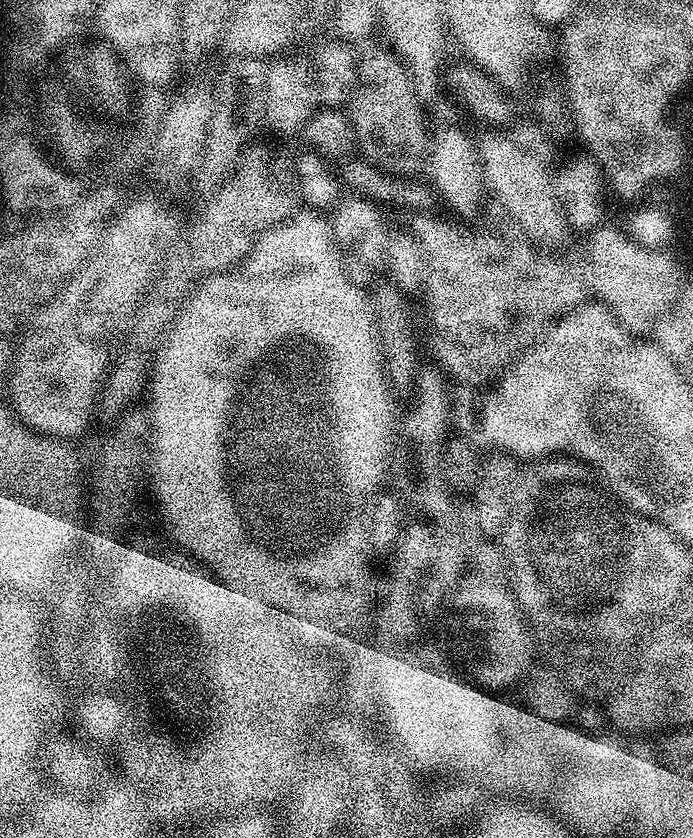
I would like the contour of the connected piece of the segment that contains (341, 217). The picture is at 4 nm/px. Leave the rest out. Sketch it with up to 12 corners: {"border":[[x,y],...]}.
{"border":[[348,194],[330,218],[347,277],[381,279],[389,235],[367,197]]}

